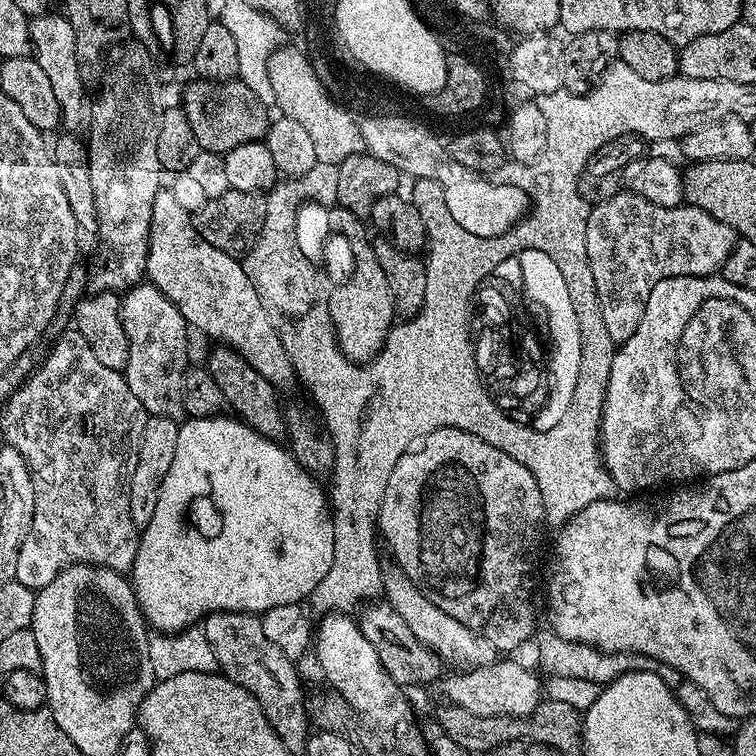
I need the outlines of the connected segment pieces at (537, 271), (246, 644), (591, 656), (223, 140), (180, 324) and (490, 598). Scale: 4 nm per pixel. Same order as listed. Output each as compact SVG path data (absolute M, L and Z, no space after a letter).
M536 248L530 252L524 249L522 255L528 294L535 297L539 306L546 312L549 334L551 334L552 342L554 342L551 403L538 418L541 431L546 431L562 422L563 415L572 408L577 399L578 393L576 393L576 390L583 375L581 370L580 329L574 313L574 305L570 301L570 292L567 289L566 280L562 275L562 270L559 270L550 258L550 254Z
M210 612L204 617L202 626L210 646L214 646L214 658L218 658L218 669L234 682L241 684L262 706L270 726L282 738L286 750L293 754L303 753L310 735L310 717L304 684L296 673L297 665L262 630L260 616L250 612Z
M551 630L545 632L537 631L534 636L536 648L540 651L540 664L547 671L546 673L562 678L582 679L586 682L596 683L601 686L613 684L622 674L631 672L649 672L658 674L666 686L675 690L682 681L681 674L674 670L674 666L666 666L666 662L658 662L658 658L643 656L637 652L603 652L597 648L591 648L588 644L579 644L564 640Z
M239 78L234 80L202 80L193 79L193 84L184 92L182 107L190 122L190 130L194 130L194 138L201 150L206 152L226 153L234 150L234 146L246 146L246 142L264 140L268 135L270 123L269 109L258 98L254 98L254 90L246 86Z
M151 282L136 284L120 296L120 316L130 342L130 358L122 371L130 390L134 390L134 398L142 402L149 416L169 416L179 421L184 416L184 373L190 367L189 324L182 318L178 306Z
M439 428L428 436L422 443L407 452L394 466L394 470L388 479L386 494L382 498L382 506L378 517L378 532L381 537L388 539L388 548L396 559L395 567L403 572L409 580L419 584L428 593L436 605L450 618L458 618L466 626L470 626L475 632L486 637L490 643L497 646L505 644L508 648L516 648L519 644L529 643L536 624L536 612L532 609L532 571L536 568L536 551L544 540L544 503L542 502L542 490L538 490L538 482L534 482L534 474L522 466L510 454L498 450L498 446L490 446L490 442L482 442L474 434L466 434L466 430L457 428Z

